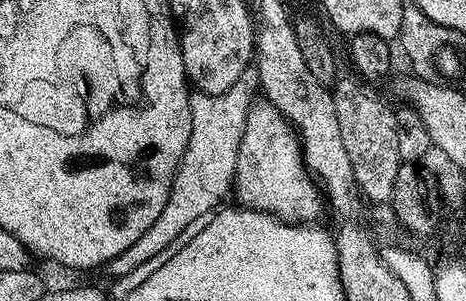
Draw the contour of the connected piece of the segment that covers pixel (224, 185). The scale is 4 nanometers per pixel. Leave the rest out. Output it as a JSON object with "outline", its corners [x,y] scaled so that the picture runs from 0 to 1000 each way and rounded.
{"outline":[[[539,219],[515,246],[506,286],[498,286],[498,299],[481,299],[481,312],[410,302],[412,445],[403,445],[403,485],[395,498],[395,525],[386,525],[361,671],[352,671],[343,724],[335,724],[335,738],[326,738],[326,751],[318,751],[318,764],[309,764],[309,777],[300,777],[300,791],[275,817],[275,831],[249,844],[249,857],[225,880],[223,904],[236,917],[279,917],[294,890],[311,894],[358,831],[371,827],[418,748],[440,734],[483,668],[476,661],[485,648],[496,648],[524,419],[532,405],[536,352],[549,332],[545,302],[549,312],[556,292],[552,223]]]}

